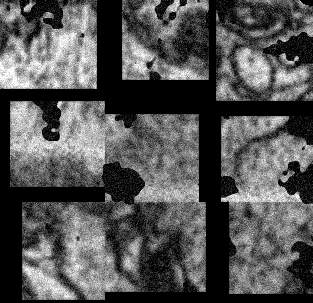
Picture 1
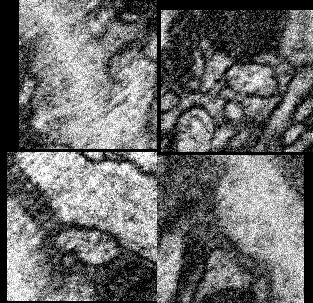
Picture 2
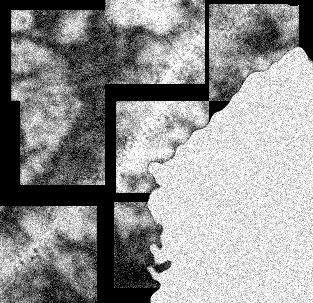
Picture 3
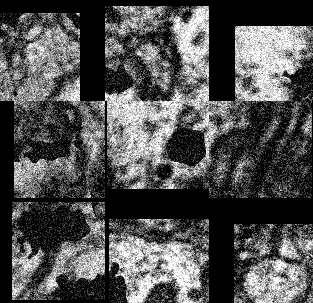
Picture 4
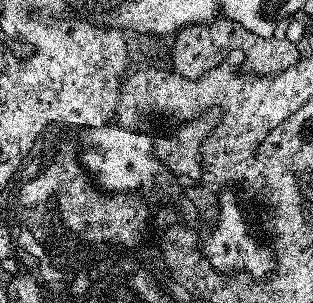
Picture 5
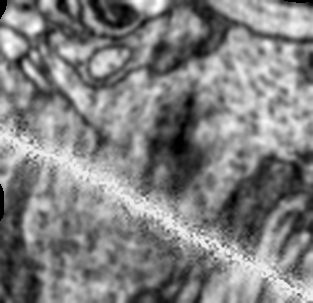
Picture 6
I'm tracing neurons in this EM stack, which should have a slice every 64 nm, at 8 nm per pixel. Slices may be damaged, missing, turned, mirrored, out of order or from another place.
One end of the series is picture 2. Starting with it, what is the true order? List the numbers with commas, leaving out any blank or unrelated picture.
2, 1, 6, 5, 3, 4

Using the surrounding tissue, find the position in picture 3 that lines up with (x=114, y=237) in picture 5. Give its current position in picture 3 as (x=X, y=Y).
(x=81, y=288)

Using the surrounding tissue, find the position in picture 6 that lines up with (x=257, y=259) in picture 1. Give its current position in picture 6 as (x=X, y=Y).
(x=76, y=271)

